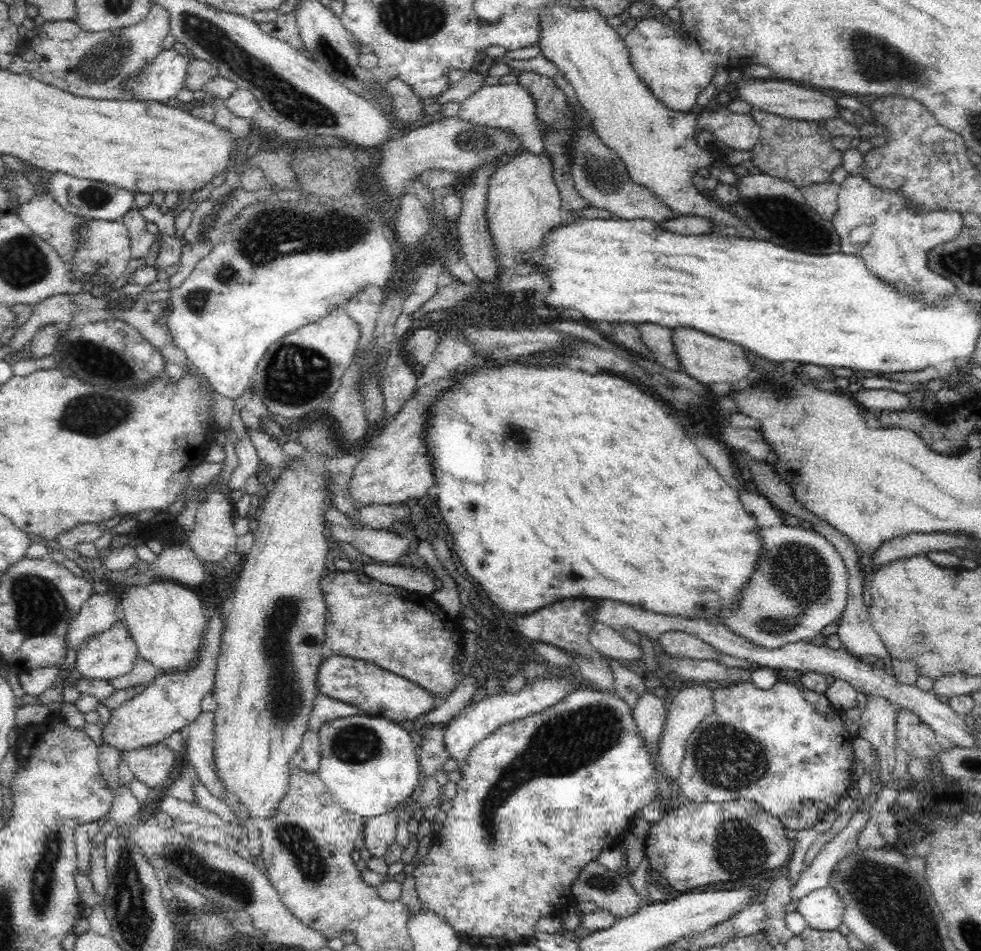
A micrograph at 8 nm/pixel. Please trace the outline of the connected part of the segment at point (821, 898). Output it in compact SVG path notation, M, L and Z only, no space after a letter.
M832 886L814 890L798 902L808 928L820 931L838 930L844 924L844 911L844 901Z

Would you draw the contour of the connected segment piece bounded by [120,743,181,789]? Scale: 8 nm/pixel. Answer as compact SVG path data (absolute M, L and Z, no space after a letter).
M162 743L124 751L120 755L121 760L130 767L134 778L143 782L149 789L164 782L170 772L181 764L172 750Z

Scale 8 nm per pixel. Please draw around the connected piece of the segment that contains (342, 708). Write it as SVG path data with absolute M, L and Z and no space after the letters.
M318 691L309 716L307 730L317 732L320 727L330 721L364 714L365 712L360 707L340 702Z

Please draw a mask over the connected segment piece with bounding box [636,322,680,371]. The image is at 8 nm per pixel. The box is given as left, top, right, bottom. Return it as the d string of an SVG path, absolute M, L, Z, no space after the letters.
M642 322L636 326L642 343L652 353L654 361L670 371L680 371L678 357L672 344L672 329L659 324L649 324L649 322Z

